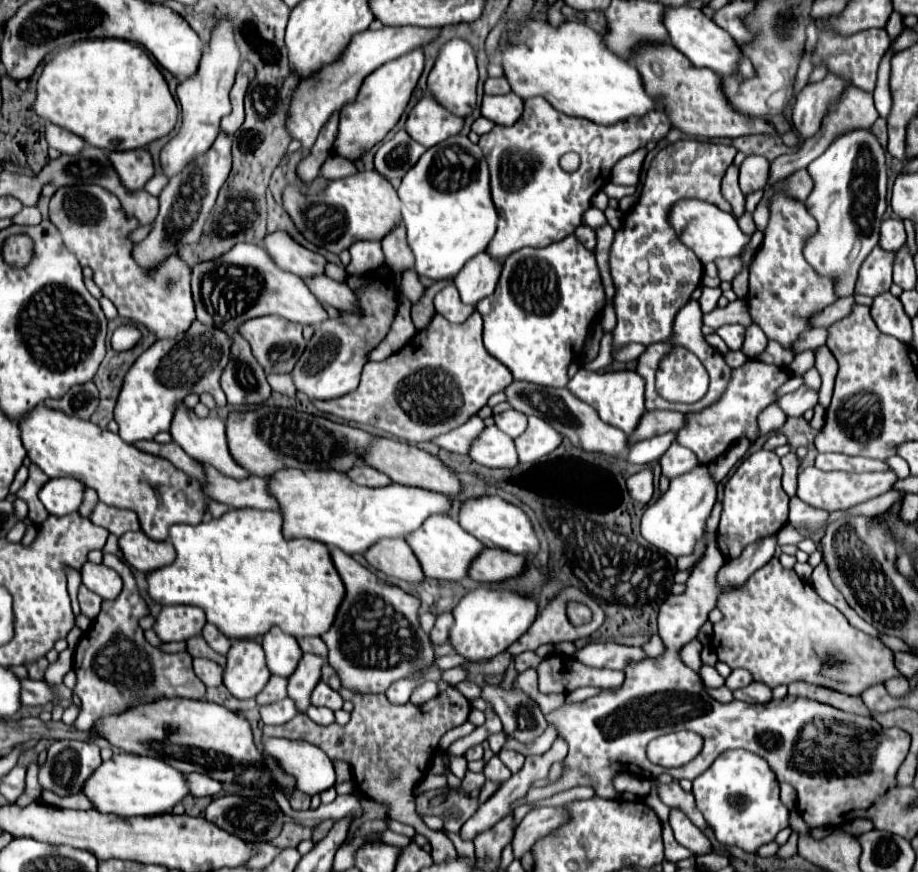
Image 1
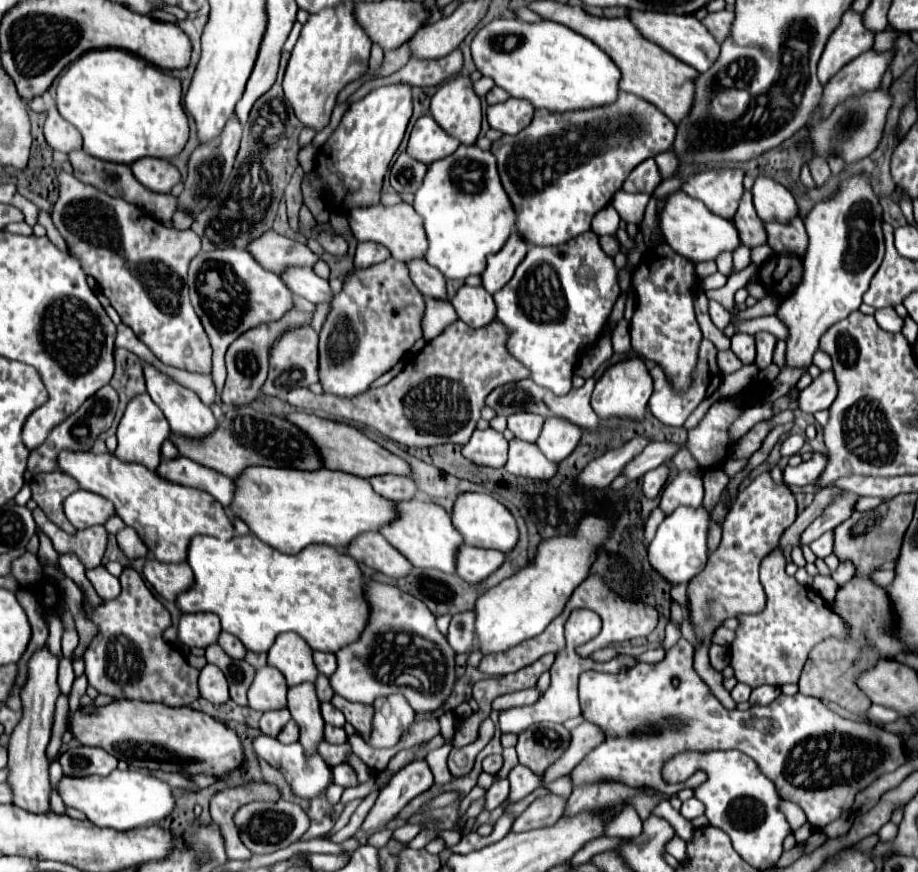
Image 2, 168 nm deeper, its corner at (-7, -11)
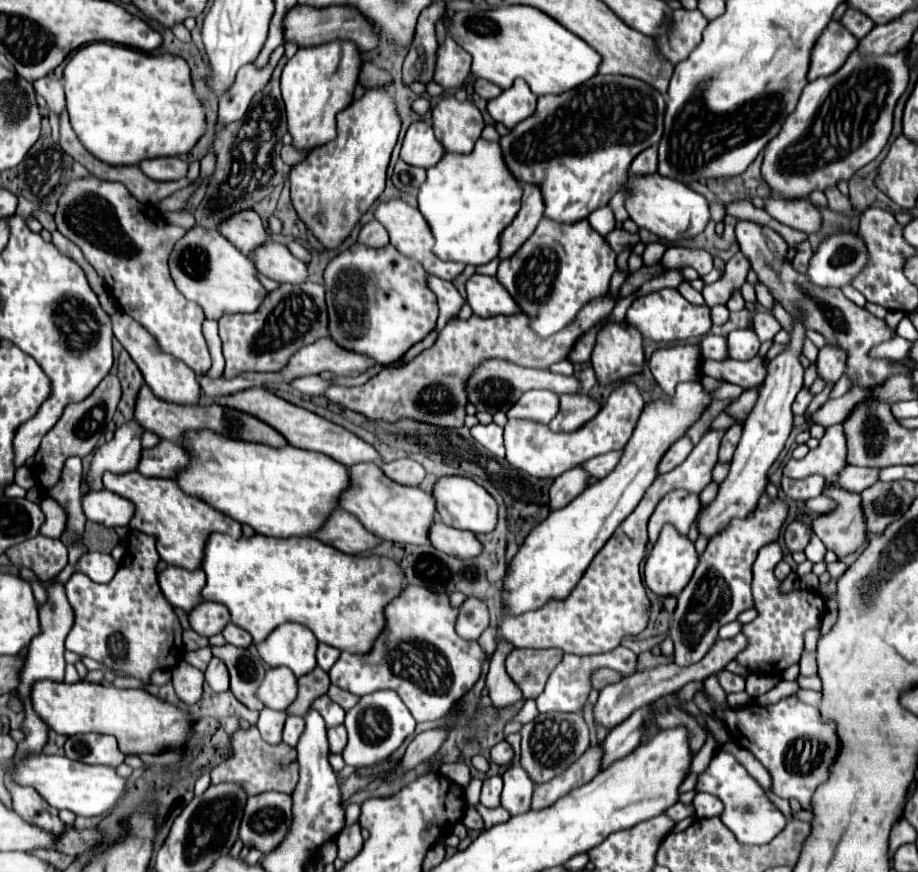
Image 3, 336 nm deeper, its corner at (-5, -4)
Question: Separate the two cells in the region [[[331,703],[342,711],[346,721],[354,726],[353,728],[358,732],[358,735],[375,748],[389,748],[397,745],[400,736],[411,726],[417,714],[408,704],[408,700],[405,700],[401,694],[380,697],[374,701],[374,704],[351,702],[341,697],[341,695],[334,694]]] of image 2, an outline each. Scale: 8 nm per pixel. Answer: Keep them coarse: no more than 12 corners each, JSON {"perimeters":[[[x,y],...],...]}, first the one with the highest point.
{"perimeters":[[[334,694],[331,703],[364,741],[373,731],[374,704]],[[401,694],[374,701],[375,748],[397,745],[416,711]]]}

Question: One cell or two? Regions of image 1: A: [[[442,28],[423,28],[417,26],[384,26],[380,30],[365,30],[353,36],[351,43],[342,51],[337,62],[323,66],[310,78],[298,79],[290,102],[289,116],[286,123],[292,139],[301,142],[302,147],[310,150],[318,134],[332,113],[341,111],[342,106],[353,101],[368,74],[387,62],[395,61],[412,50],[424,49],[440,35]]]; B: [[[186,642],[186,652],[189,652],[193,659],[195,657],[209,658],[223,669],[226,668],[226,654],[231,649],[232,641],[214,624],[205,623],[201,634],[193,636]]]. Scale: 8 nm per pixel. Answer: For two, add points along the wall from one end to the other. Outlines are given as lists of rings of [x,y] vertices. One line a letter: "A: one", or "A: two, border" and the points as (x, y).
A: one
B: two, border (200, 634), (210, 647), (225, 655)

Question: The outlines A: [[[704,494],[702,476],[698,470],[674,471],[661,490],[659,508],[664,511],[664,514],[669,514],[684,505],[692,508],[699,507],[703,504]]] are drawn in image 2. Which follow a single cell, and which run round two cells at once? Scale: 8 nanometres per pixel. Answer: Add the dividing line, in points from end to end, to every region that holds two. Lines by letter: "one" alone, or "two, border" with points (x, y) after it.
A: one

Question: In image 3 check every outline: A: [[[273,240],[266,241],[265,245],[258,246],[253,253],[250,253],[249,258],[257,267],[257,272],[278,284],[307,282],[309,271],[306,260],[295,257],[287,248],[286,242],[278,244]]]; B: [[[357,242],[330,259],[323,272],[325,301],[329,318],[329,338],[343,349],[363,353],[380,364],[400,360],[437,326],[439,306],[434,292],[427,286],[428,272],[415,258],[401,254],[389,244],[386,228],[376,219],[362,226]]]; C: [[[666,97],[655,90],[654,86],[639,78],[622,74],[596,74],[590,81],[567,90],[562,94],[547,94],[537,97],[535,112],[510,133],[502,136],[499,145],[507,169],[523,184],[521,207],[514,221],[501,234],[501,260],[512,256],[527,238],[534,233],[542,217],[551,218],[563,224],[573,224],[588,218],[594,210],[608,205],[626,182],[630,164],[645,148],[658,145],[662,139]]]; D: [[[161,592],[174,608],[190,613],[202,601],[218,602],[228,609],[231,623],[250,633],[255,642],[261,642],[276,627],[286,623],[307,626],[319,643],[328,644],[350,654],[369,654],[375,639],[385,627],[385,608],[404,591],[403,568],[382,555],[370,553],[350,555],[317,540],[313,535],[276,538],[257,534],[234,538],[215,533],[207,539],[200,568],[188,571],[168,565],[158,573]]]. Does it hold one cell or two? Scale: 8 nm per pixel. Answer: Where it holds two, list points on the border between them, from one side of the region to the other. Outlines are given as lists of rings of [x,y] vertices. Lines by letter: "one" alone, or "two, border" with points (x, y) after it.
A: one
B: two, border (357, 242), (372, 247), (381, 247), (388, 243)
C: two, border (523, 185), (534, 183), (539, 187), (544, 206), (544, 215)
D: two, border (199, 568), (206, 578), (199, 592), (203, 600)

